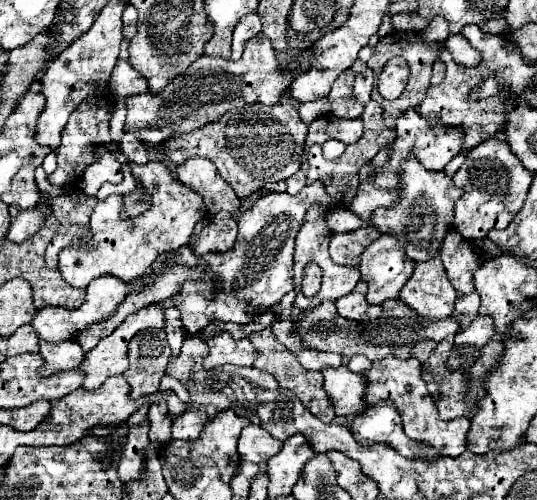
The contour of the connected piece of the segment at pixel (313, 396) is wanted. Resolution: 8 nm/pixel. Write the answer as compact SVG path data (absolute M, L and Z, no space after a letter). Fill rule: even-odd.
M264 329L264 331L260 331L260 333L254 333L254 335L250 335L248 339L250 339L250 341L256 345L256 349L260 351L260 355L258 355L256 363L254 363L258 369L268 371L268 373L280 383L282 389L292 391L292 393L304 403L304 407L306 407L314 417L318 417L322 423L332 423L332 421L334 421L336 411L332 409L332 401L328 399L328 393L322 389L322 375L320 375L318 371L306 371L306 369L298 363L296 355L290 353L288 349L284 349L284 345L278 343L278 339L272 335L270 329Z

